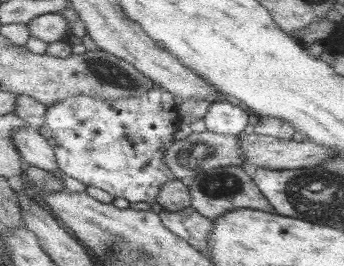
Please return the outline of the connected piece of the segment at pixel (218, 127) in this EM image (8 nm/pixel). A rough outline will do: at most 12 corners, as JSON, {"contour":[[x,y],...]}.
{"contour":[[221,100],[209,105],[207,130],[241,135],[249,114]]}

